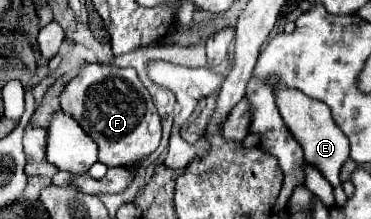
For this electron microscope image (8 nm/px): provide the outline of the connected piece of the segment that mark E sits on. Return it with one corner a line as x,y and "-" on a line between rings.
280,89
276,99
278,99
276,101
278,111
280,111
286,127
290,129
292,137
298,141
298,145
304,151
304,161
308,165
312,165
314,169
318,169
332,187
338,187
340,169
348,159
348,139
346,139
346,135
340,133
338,125
334,123
328,105
304,95
302,91
296,91
296,89

